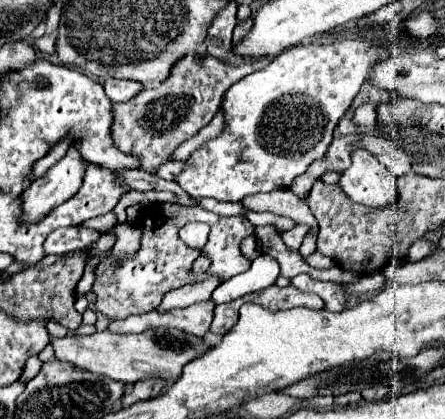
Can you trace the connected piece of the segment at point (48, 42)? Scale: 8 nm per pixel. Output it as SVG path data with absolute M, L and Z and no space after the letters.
M44 35L40 39L34 39L32 45L34 49L38 49L42 55L48 55L48 53L54 53L54 41L56 41L56 35Z

